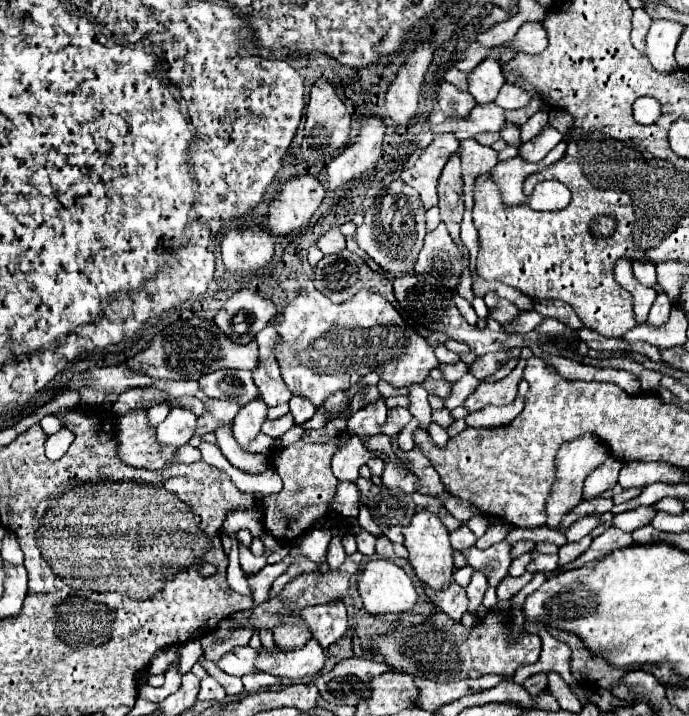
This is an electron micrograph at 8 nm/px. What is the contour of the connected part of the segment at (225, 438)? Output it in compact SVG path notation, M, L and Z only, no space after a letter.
M221 426L221 428L217 428L215 436L217 436L217 444L219 444L221 452L225 454L225 458L227 458L235 468L239 468L241 472L247 472L247 474L263 474L263 472L267 472L267 470L271 468L269 456L243 452L243 450L239 448L239 444L235 442L231 428Z

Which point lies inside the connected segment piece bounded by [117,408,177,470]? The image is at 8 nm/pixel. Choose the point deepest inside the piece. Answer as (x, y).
(137, 442)

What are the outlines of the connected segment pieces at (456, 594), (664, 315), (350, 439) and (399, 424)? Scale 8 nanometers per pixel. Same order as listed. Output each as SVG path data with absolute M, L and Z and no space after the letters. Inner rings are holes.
M451 582L449 588L435 592L431 596L431 602L435 602L441 610L445 610L445 614L451 616L453 620L461 620L461 616L467 612L465 588L461 588L457 582Z
M663 292L657 294L655 304L653 304L651 312L649 312L649 320L647 320L647 324L653 324L653 326L661 326L661 324L665 324L667 318L669 318L669 312L671 312L671 302L669 302L667 294L663 294Z
M345 430L341 436L345 436L345 440L341 440L341 448L333 454L332 472L339 481L357 482L359 468L367 464L373 454L361 444L355 432Z
M391 408L385 424L381 426L381 432L395 432L397 434L409 420L411 420L411 414L407 408Z

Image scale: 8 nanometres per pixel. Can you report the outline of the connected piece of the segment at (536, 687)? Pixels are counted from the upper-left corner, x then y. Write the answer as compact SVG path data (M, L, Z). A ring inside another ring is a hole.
M541 672L541 674L529 676L529 678L523 682L523 688L525 688L529 694L541 694L541 692L547 688L547 674Z

